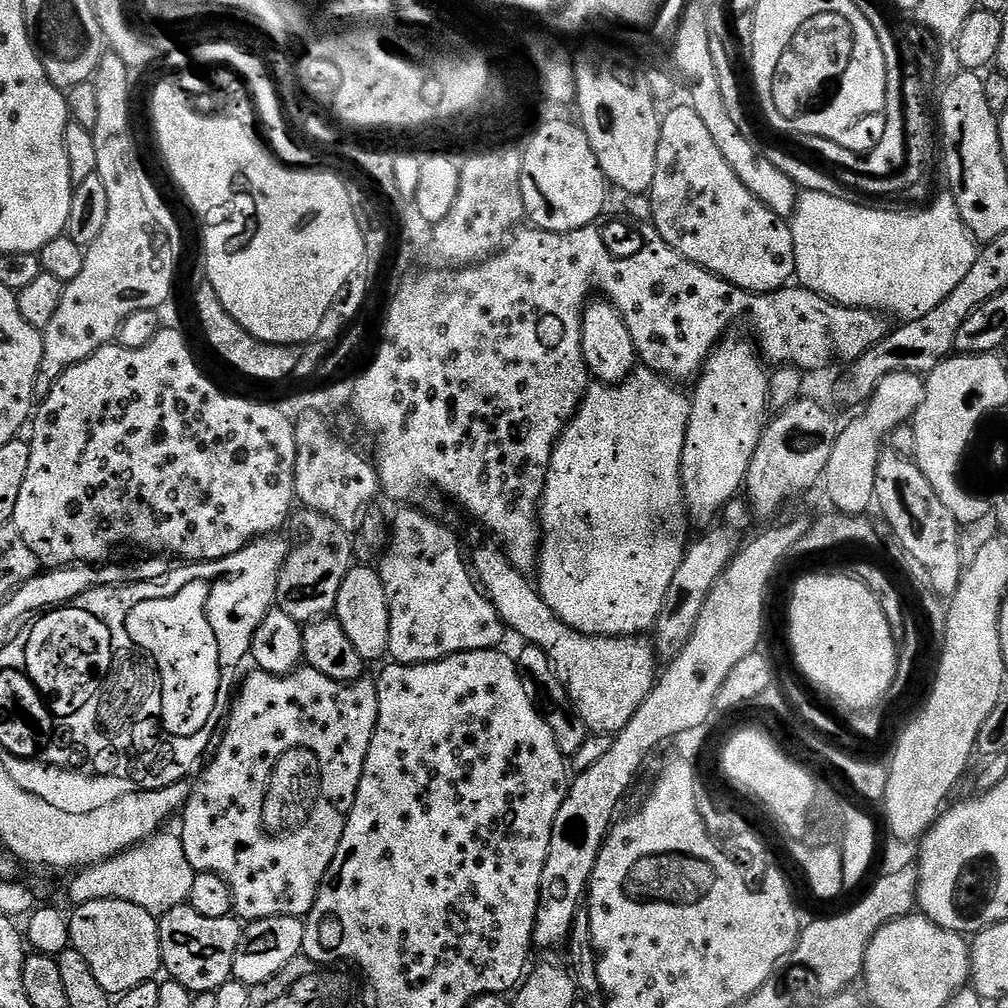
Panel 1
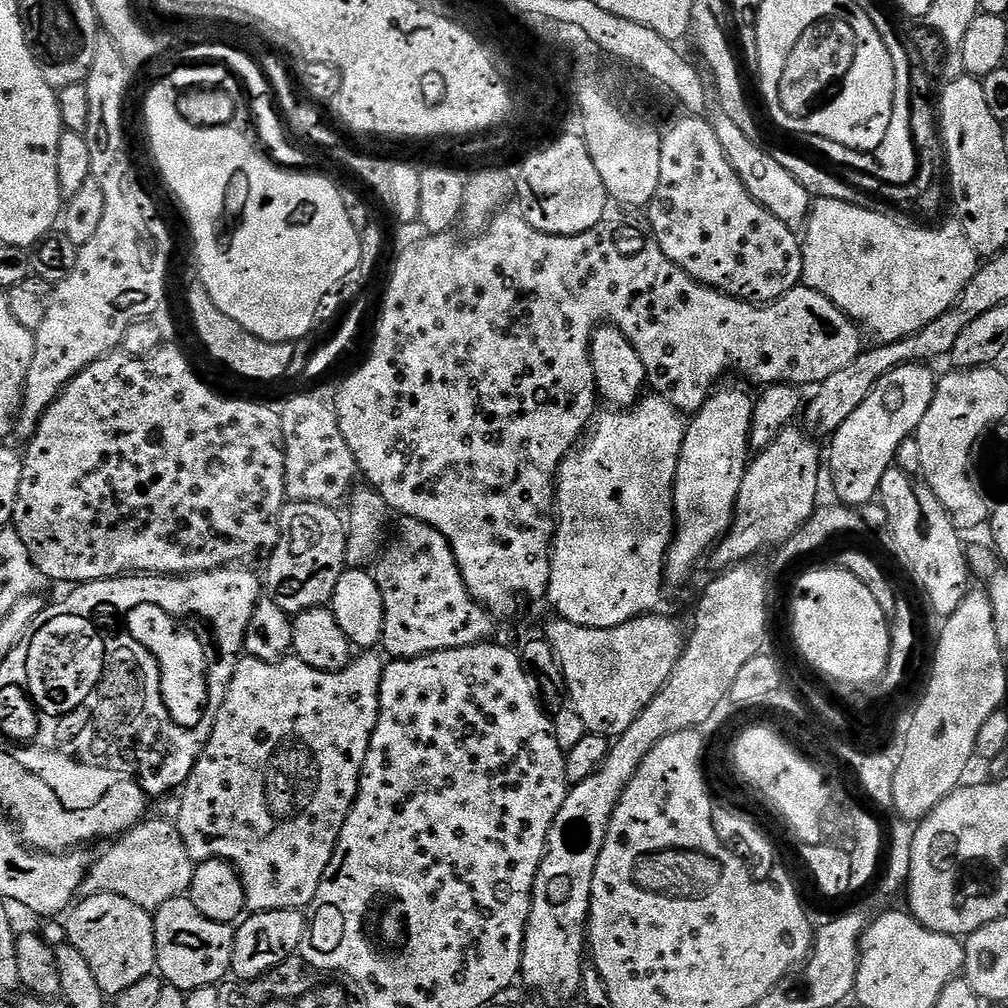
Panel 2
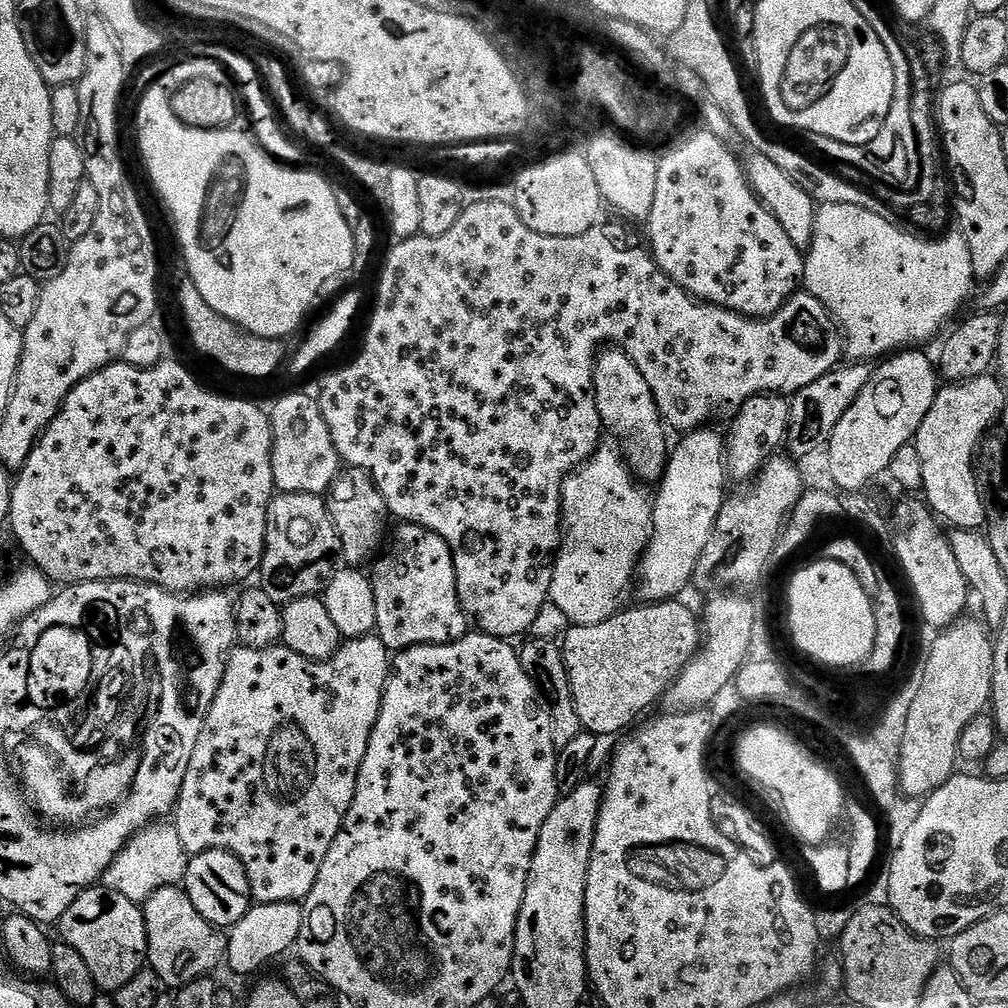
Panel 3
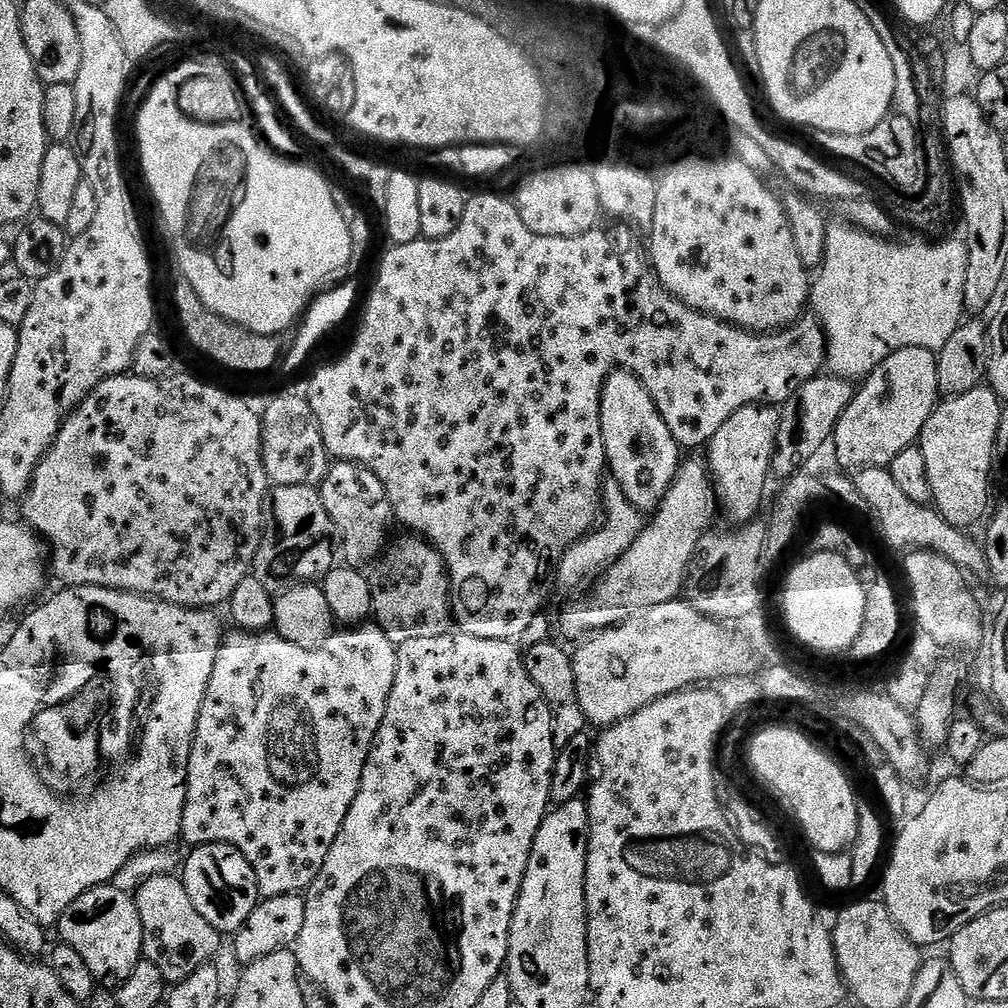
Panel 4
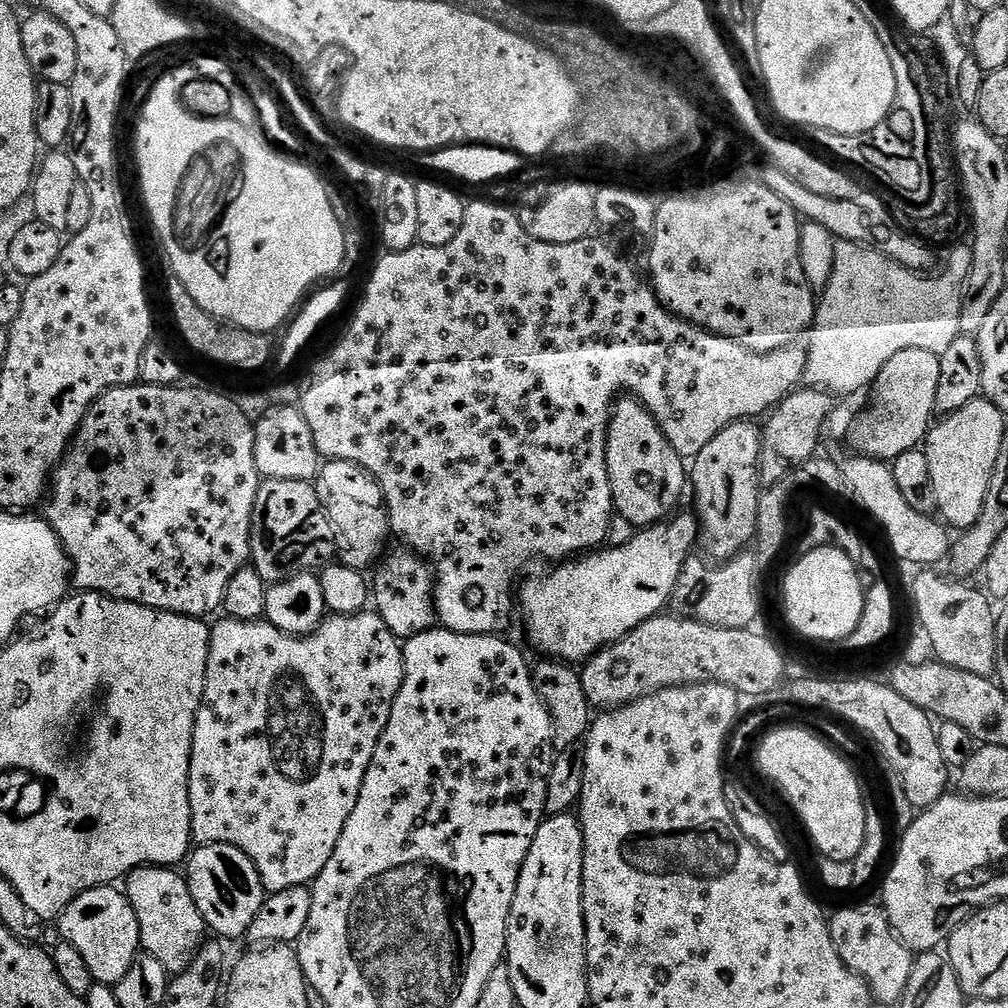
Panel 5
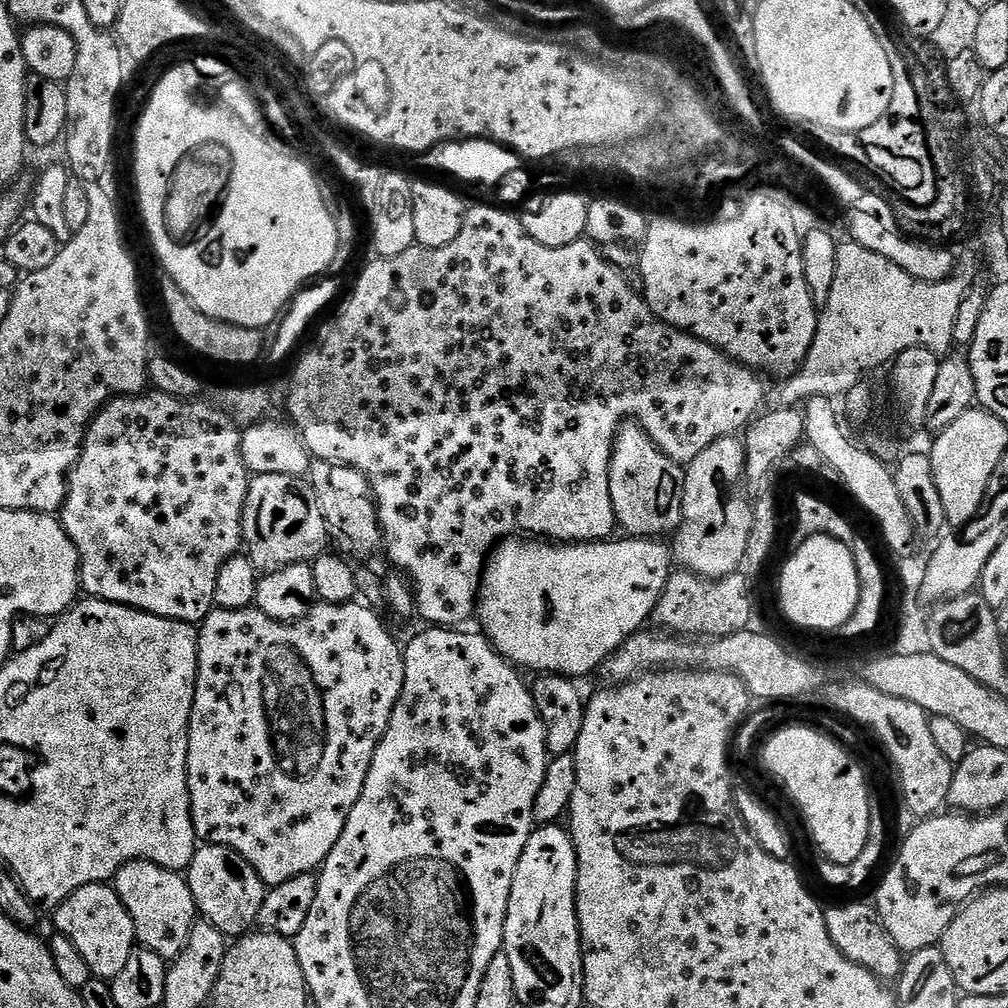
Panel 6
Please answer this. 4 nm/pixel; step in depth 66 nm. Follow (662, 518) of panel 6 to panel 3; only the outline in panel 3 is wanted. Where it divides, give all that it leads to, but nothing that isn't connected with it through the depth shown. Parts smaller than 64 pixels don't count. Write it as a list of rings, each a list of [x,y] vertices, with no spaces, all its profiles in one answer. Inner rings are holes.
[[[605,346],[599,349],[594,370],[594,394],[601,425],[624,439],[622,452],[628,467],[641,481],[659,481],[669,457],[669,453],[664,452],[666,428],[650,390],[650,382],[642,378],[642,370],[634,366],[632,359],[621,348]]]

